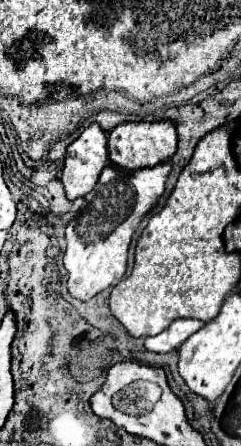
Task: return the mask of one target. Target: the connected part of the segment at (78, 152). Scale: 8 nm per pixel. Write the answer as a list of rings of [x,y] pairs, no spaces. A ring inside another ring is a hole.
[[[89,124],[83,134],[67,148],[61,182],[69,200],[85,196],[93,190],[101,170],[109,164],[107,132],[97,124]]]

